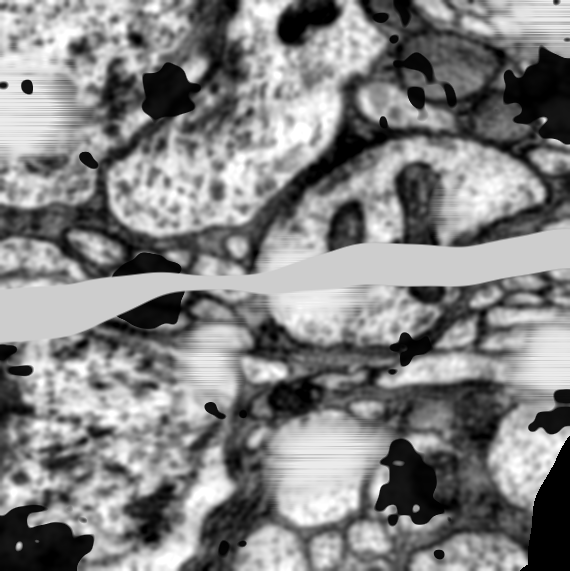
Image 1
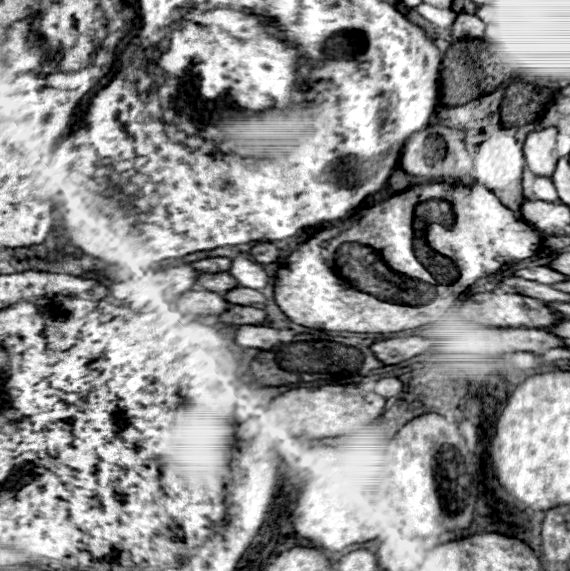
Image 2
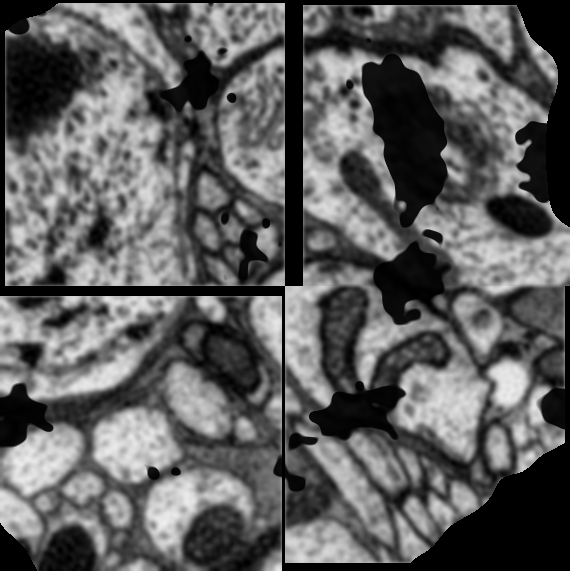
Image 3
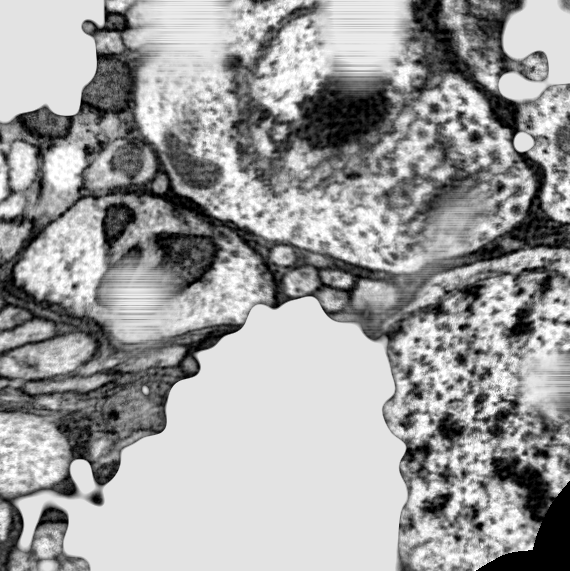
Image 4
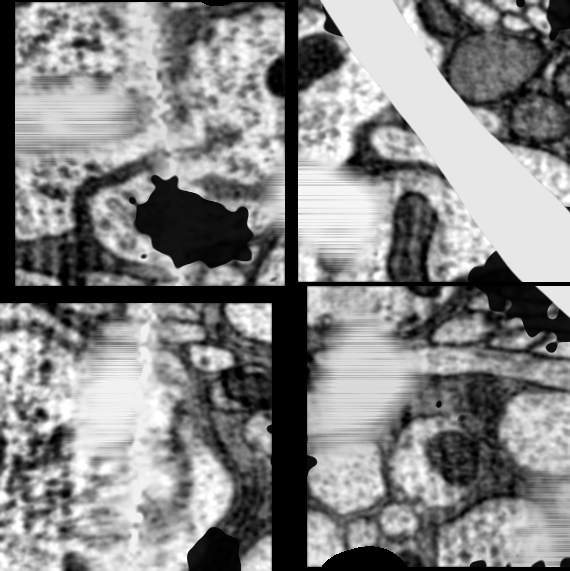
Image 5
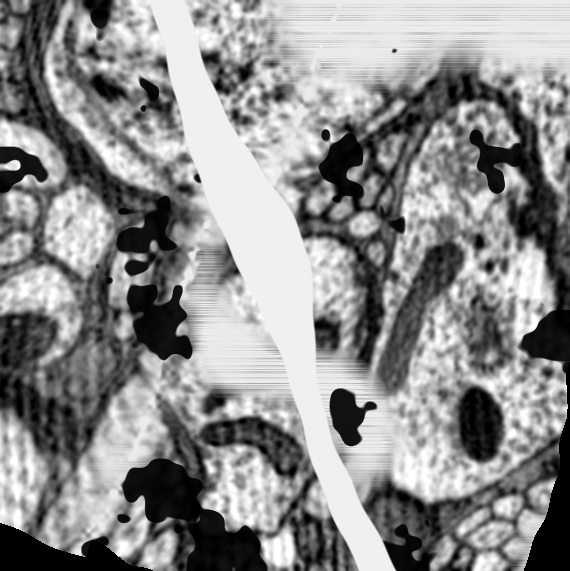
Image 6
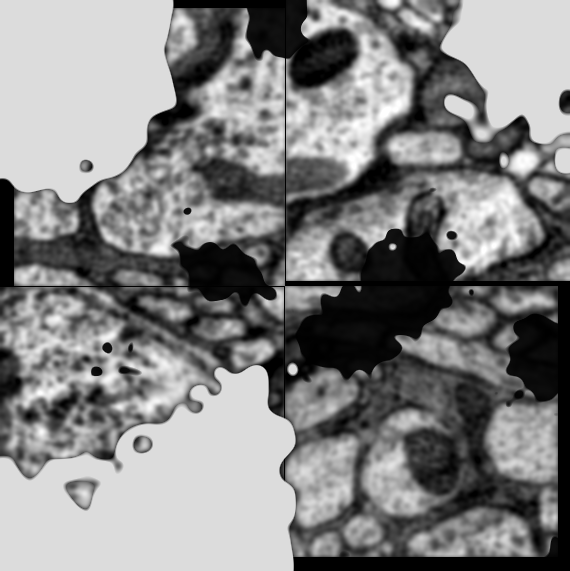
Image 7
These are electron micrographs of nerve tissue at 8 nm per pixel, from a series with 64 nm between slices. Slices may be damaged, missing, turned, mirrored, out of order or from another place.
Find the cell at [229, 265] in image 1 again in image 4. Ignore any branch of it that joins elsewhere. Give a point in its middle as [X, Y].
[299, 283]

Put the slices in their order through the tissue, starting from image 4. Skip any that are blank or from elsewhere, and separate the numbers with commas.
4, 2, 3, 6, 7, 5, 1

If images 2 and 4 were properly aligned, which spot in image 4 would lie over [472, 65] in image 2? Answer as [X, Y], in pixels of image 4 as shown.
[104, 79]

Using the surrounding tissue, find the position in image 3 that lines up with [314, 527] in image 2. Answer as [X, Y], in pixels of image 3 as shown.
[100, 436]

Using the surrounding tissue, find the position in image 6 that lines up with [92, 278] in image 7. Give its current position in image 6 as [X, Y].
[419, 91]

